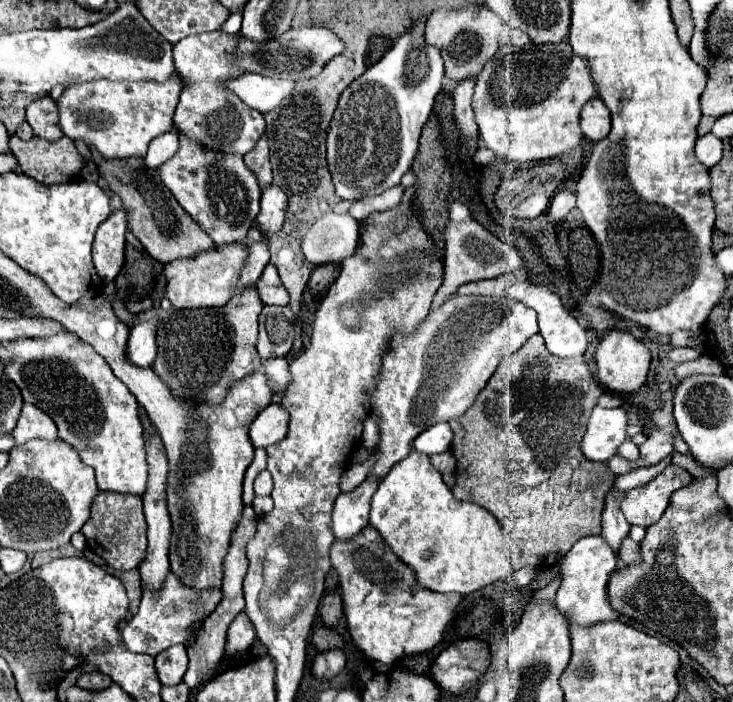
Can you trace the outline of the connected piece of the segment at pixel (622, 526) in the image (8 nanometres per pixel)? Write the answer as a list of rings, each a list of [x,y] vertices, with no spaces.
[[[606,496],[606,506],[602,512],[602,536],[606,538],[606,542],[610,544],[610,548],[616,554],[620,550],[622,540],[630,532],[630,524],[626,524],[626,520],[618,508],[618,500],[622,500],[622,496]]]

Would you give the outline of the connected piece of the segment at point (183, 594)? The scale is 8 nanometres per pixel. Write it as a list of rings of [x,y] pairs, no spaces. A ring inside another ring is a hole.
[[[170,572],[166,578],[166,584],[160,592],[150,592],[144,590],[142,602],[140,602],[140,610],[126,622],[126,626],[122,628],[122,640],[124,644],[132,650],[132,652],[142,652],[142,654],[150,654],[156,656],[162,650],[174,646],[174,644],[182,644],[186,640],[186,632],[190,628],[190,624],[196,620],[196,612],[194,612],[194,600],[200,600],[206,614],[210,614],[216,604],[220,602],[222,592],[214,590],[214,592],[198,592],[194,588],[186,588],[178,582],[178,578]]]

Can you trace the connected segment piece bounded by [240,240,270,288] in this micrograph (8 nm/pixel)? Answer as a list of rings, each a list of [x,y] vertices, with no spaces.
[[[262,240],[250,244],[250,248],[248,248],[248,260],[246,260],[244,268],[242,268],[240,282],[244,286],[248,286],[248,288],[256,286],[256,282],[258,282],[262,270],[266,268],[268,260],[270,260],[270,252],[268,252],[268,246]]]

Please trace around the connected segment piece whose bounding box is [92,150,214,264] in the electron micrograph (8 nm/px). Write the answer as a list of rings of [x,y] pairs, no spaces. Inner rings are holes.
[[[92,150],[92,160],[98,166],[100,178],[120,196],[124,208],[128,210],[128,224],[132,234],[142,242],[152,258],[162,264],[196,256],[196,252],[214,248],[214,242],[202,228],[186,216],[184,208],[176,202],[172,192],[162,184],[158,168],[146,168],[144,158],[124,158],[124,160],[106,160]]]

